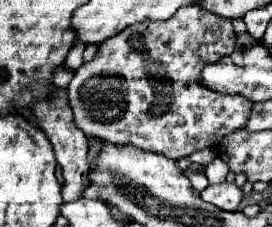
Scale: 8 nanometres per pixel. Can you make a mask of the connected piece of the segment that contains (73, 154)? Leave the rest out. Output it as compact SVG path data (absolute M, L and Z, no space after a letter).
M56 88L46 100L36 102L34 106L34 114L38 118L40 128L44 130L44 134L48 136L48 140L54 146L54 154L56 154L56 162L62 166L62 174L64 174L64 186L62 186L62 202L74 202L82 196L82 190L90 184L88 180L88 138L76 128L72 112L70 112L70 104L68 104L68 96L66 90Z

